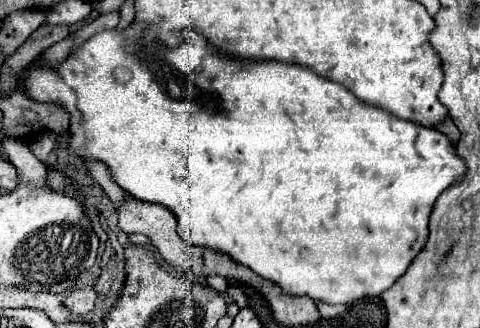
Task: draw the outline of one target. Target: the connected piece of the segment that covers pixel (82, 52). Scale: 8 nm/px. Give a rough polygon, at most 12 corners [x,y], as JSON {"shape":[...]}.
{"shape":[[192,28],[18,78],[294,296],[404,275],[450,140]]}

